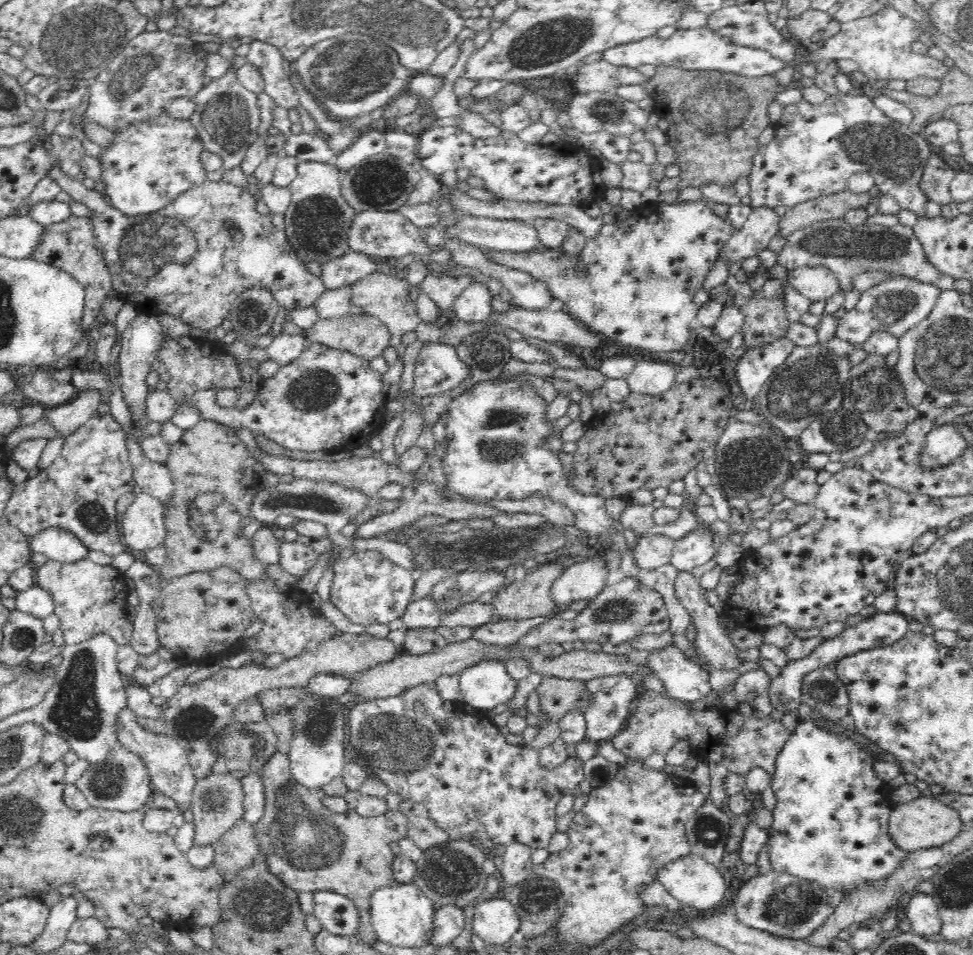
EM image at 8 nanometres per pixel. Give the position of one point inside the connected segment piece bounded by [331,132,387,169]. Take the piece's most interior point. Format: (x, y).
(372, 143)

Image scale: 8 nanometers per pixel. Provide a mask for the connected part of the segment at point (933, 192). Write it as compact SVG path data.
M932 152L922 171L919 189L925 193L928 201L944 206L954 203L949 186L956 173L948 163Z

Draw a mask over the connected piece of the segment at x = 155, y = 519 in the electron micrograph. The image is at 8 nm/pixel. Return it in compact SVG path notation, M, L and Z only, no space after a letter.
M142 491L122 513L122 538L134 552L150 551L165 544L165 524L158 497Z

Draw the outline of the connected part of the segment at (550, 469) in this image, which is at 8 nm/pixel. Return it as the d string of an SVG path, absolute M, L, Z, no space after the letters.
M522 372L500 376L501 373L492 375L490 380L479 381L470 390L451 399L448 416L444 420L448 446L441 458L447 488L465 501L526 500L532 496L545 496L547 500L569 508L576 515L576 528L582 534L595 534L601 540L606 538L612 547L618 548L621 554L620 568L627 577L636 577L643 585L662 595L670 616L668 631L672 634L674 644L700 665L696 660L696 650L685 635L691 622L690 613L675 594L675 580L679 571L670 563L652 571L638 568L633 551L626 548L624 532L616 532L614 524L608 519L605 499L584 494L574 487L562 469L560 456L548 448L550 438L560 436L560 430L555 430L554 421L548 418L549 404L540 396L538 388L534 388Z

